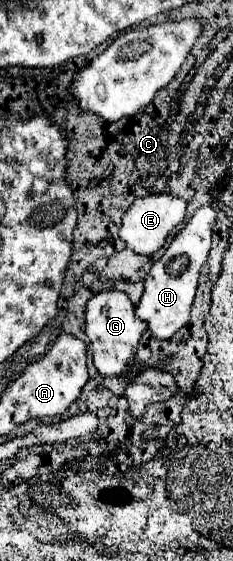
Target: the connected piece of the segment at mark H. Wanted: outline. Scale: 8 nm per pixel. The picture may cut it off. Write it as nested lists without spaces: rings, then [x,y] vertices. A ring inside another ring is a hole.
[[[201,207],[195,211],[195,215],[187,221],[187,225],[175,235],[165,255],[151,267],[147,279],[145,279],[145,293],[141,297],[141,303],[135,309],[135,315],[143,321],[147,321],[149,331],[157,339],[169,339],[175,331],[179,331],[183,325],[189,323],[191,305],[195,299],[197,279],[203,263],[207,261],[209,249],[211,249],[211,235],[213,235],[213,223],[217,219],[217,213],[213,207]]]

